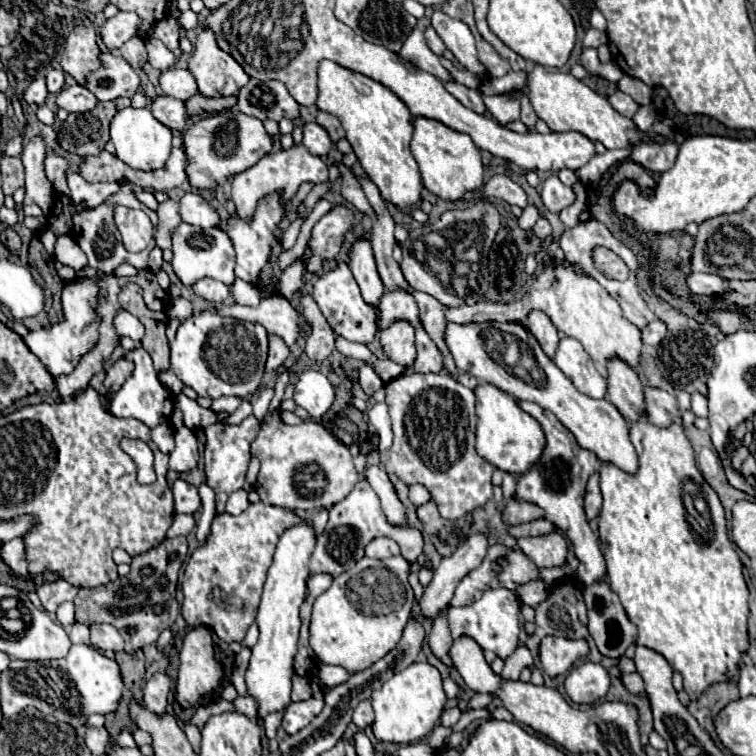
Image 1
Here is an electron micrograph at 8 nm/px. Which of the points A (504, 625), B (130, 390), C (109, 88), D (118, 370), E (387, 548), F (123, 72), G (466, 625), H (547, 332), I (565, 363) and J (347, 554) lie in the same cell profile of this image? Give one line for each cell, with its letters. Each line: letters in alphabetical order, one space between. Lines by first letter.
A G
B
C F
D
E
H
I
J

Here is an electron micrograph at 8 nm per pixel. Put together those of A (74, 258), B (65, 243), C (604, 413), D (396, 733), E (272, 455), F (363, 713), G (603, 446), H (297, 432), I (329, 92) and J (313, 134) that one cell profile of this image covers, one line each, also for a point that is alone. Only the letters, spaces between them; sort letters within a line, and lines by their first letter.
A B
C G
D
E H
F
I
J

